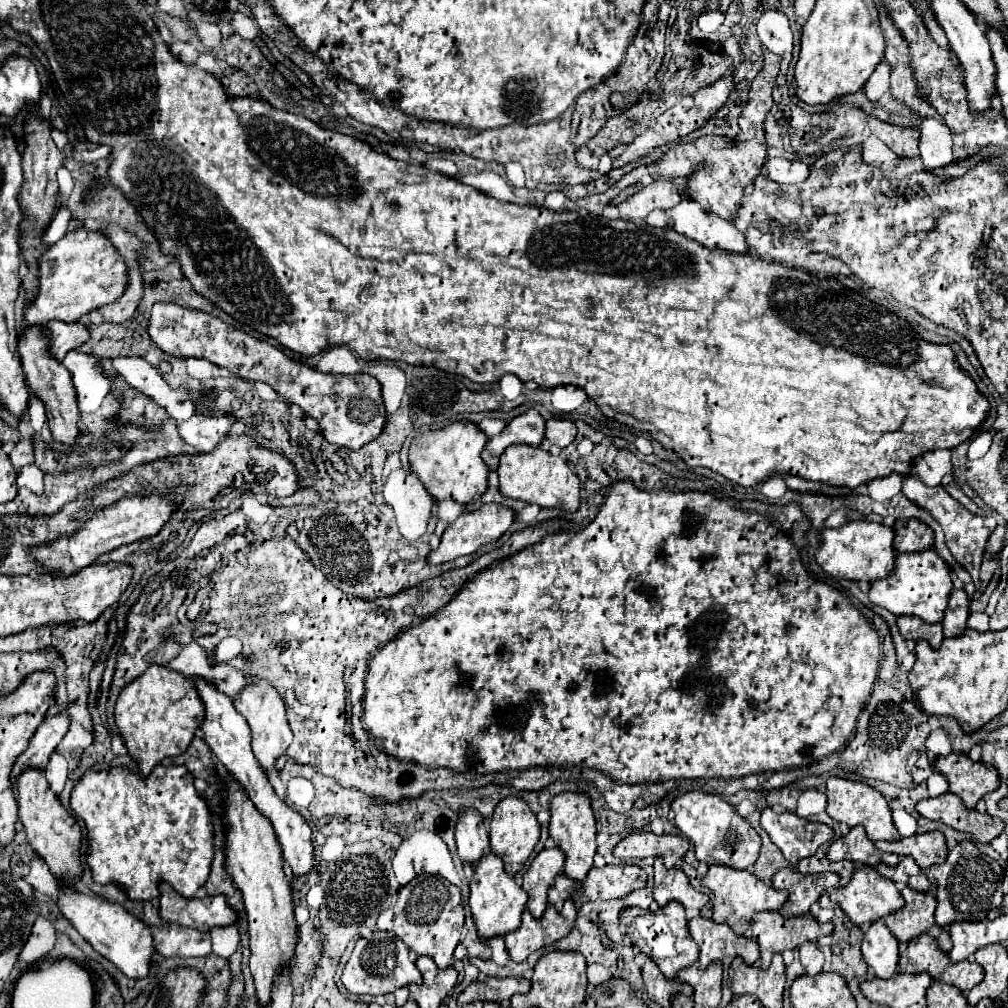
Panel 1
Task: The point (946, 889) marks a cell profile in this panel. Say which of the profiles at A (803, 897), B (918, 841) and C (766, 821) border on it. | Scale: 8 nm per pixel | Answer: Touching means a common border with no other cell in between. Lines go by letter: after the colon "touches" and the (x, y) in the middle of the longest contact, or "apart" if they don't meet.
A: apart
B: touches (938, 863)
C: apart

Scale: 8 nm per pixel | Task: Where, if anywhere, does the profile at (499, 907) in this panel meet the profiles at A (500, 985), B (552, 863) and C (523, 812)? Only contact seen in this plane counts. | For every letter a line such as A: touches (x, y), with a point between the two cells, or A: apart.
A: apart
B: touches (526, 895)
C: touches (502, 861)

